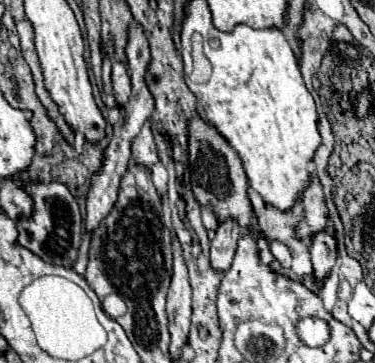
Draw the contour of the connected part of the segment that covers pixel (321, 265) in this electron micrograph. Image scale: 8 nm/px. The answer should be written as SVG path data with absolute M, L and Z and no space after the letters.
M327 228L317 232L317 236L311 242L311 262L313 262L313 274L319 280L325 280L325 276L331 272L335 258L337 258L337 240L335 234Z

